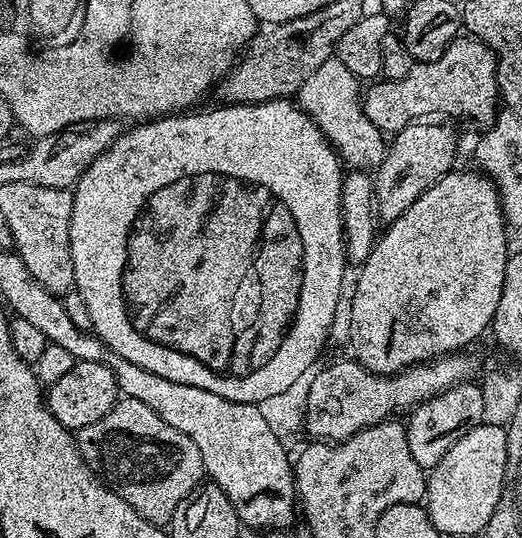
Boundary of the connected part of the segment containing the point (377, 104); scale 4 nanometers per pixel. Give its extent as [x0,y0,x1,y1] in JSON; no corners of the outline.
[361,35,501,135]

